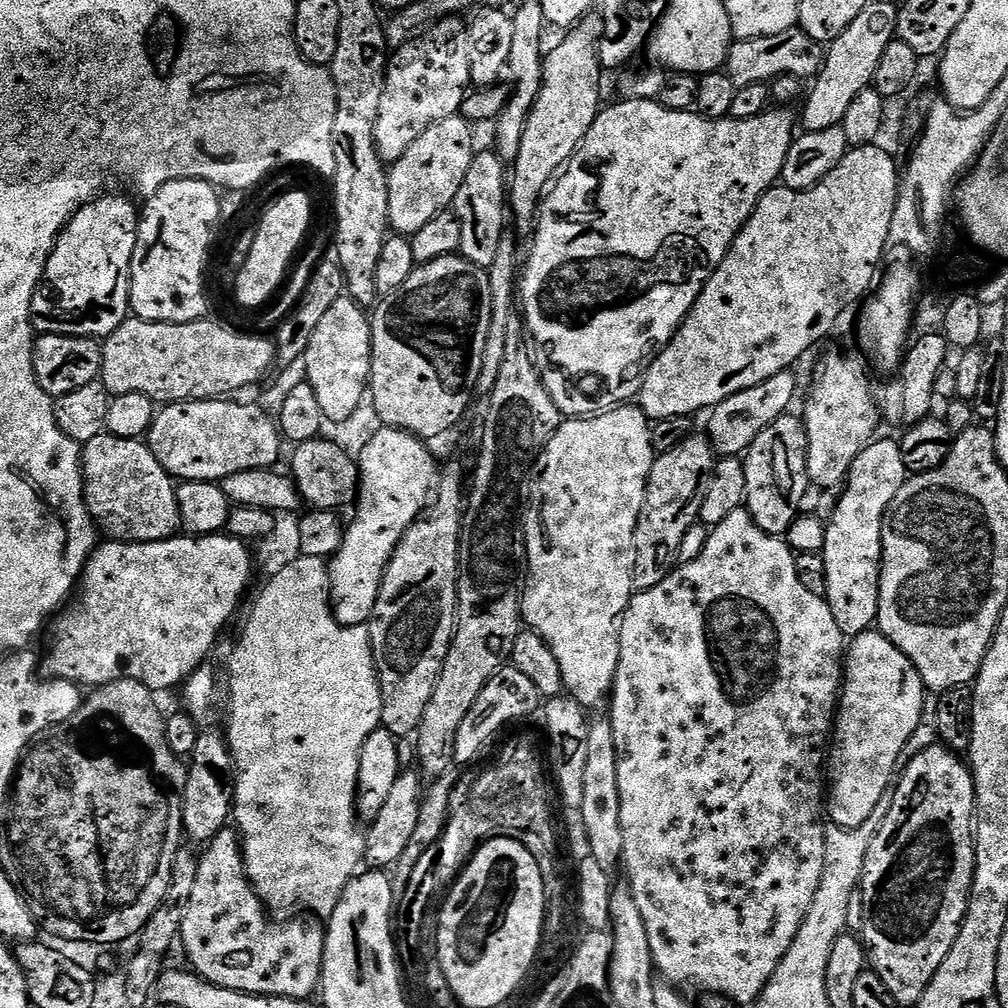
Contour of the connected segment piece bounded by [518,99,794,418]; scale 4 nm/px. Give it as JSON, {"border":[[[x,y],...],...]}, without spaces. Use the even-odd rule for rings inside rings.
{"border":[[[621,99],[620,104],[612,104],[605,107],[602,111],[596,115],[596,121],[594,126],[590,126],[590,130],[586,130],[586,138],[582,138],[582,142],[578,146],[578,150],[570,159],[568,159],[566,167],[557,175],[554,183],[551,185],[550,191],[545,195],[544,199],[540,201],[540,211],[538,213],[538,219],[534,225],[534,231],[531,233],[530,239],[532,239],[532,249],[528,252],[528,261],[523,261],[522,271],[518,276],[518,304],[519,307],[524,307],[524,320],[526,325],[526,332],[529,337],[533,336],[538,343],[544,344],[544,348],[548,351],[548,356],[552,359],[552,364],[556,368],[552,368],[549,372],[543,373],[542,379],[546,390],[550,394],[552,401],[558,406],[561,417],[564,418],[579,418],[582,416],[593,415],[597,411],[598,405],[596,400],[600,403],[600,406],[608,406],[613,402],[624,402],[628,395],[637,391],[638,385],[648,370],[649,364],[652,362],[652,357],[656,355],[660,349],[666,347],[672,340],[672,335],[680,329],[680,323],[682,323],[688,316],[688,311],[694,306],[694,302],[702,294],[702,290],[706,286],[706,282],[714,274],[714,270],[718,270],[718,266],[722,262],[722,258],[726,258],[726,254],[730,250],[730,246],[734,242],[734,238],[742,230],[744,223],[750,218],[750,214],[758,206],[758,202],[764,196],[765,192],[769,188],[773,187],[780,180],[780,171],[782,166],[786,162],[786,154],[790,150],[794,139],[794,131],[792,132],[792,116],[787,107],[776,106],[767,112],[758,114],[754,118],[746,118],[745,120],[733,120],[731,118],[725,118],[721,120],[709,120],[707,117],[701,114],[697,114],[695,111],[689,110],[687,112],[675,112],[669,108],[663,108],[656,100],[626,100]],[[568,376],[572,380],[585,380],[586,383],[596,383],[598,387],[604,388],[604,392],[600,392],[596,396],[596,400],[592,396],[587,396],[584,392],[568,392]]]}

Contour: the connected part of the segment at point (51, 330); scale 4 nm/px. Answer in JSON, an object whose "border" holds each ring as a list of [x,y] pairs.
{"border":[[[101,194],[92,200],[86,206],[82,206],[69,218],[68,224],[60,232],[60,237],[56,240],[54,250],[50,254],[50,258],[46,262],[46,270],[44,271],[44,279],[36,288],[36,293],[32,299],[32,326],[37,333],[45,336],[86,336],[90,340],[103,341],[110,334],[114,334],[114,330],[118,330],[118,326],[122,326],[124,320],[129,319],[130,305],[128,303],[128,291],[132,285],[132,259],[134,258],[134,246],[136,245],[136,235],[140,229],[140,212],[127,200],[124,196],[108,196],[109,194]]]}

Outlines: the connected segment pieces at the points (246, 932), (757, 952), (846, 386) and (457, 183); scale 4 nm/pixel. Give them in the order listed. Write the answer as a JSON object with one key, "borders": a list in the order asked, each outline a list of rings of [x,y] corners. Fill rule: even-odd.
{"borders":[[[[231,827],[223,828],[208,842],[204,851],[205,854],[199,857],[197,881],[191,891],[178,939],[181,945],[184,943],[184,952],[192,963],[189,964],[191,971],[214,986],[248,992],[251,996],[281,996],[295,1000],[315,997],[320,988],[320,977],[324,974],[325,925],[308,914],[283,922],[270,919],[264,901],[248,880],[248,871],[244,868],[244,849]]],[[[742,507],[742,508],[739,508],[739,509],[738,509],[738,510],[734,510],[734,514],[730,514],[730,515],[729,515],[729,516],[728,516],[728,517],[727,517],[727,518],[722,518],[722,522],[718,522],[718,523],[717,523],[717,524],[716,524],[716,525],[715,525],[715,526],[714,526],[714,527],[713,527],[713,528],[712,528],[712,529],[711,529],[711,531],[709,531],[709,534],[708,534],[708,541],[707,541],[707,542],[706,542],[706,546],[705,546],[705,547],[704,547],[704,549],[703,549],[703,550],[702,550],[702,554],[698,554],[698,558],[694,558],[694,562],[690,562],[690,563],[689,563],[689,564],[680,564],[680,565],[679,565],[679,566],[677,566],[677,567],[675,567],[675,568],[673,568],[673,570],[672,570],[672,572],[671,572],[671,573],[670,573],[670,574],[669,574],[669,575],[668,575],[668,577],[667,577],[667,578],[665,578],[665,579],[664,579],[664,580],[663,580],[663,581],[662,581],[662,582],[658,582],[658,586],[654,586],[654,587],[653,587],[653,588],[646,588],[646,589],[643,589],[643,590],[640,590],[640,591],[637,591],[637,592],[636,592],[636,593],[635,593],[635,595],[633,595],[633,598],[632,598],[632,600],[631,600],[631,602],[629,602],[629,604],[628,604],[628,609],[626,609],[626,611],[625,611],[625,612],[624,612],[624,614],[623,614],[623,617],[622,617],[622,619],[621,619],[621,621],[620,621],[620,653],[619,653],[619,654],[618,654],[618,670],[617,670],[617,671],[616,671],[616,680],[615,680],[615,681],[614,681],[614,683],[613,683],[613,684],[612,684],[612,690],[611,690],[611,693],[610,693],[610,705],[611,705],[611,704],[612,704],[612,713],[610,713],[610,719],[611,719],[611,721],[612,721],[612,729],[613,729],[613,730],[614,730],[614,746],[615,746],[615,747],[616,747],[616,749],[617,749],[617,750],[618,750],[618,794],[619,794],[619,795],[620,795],[620,817],[621,817],[621,818],[622,818],[622,834],[623,834],[623,835],[624,835],[624,855],[623,855],[623,857],[622,857],[622,868],[623,868],[623,871],[625,871],[625,870],[626,870],[626,871],[628,871],[628,880],[626,880],[626,884],[627,884],[627,887],[629,887],[629,888],[631,888],[631,889],[632,889],[632,893],[633,893],[633,894],[634,894],[634,902],[638,902],[638,910],[639,910],[639,912],[640,912],[640,913],[642,913],[642,922],[646,922],[646,938],[648,938],[648,939],[649,939],[649,940],[650,940],[650,954],[651,954],[651,955],[652,955],[652,963],[653,963],[653,965],[654,965],[654,968],[655,968],[655,971],[656,971],[656,972],[657,972],[657,973],[659,973],[659,975],[660,975],[660,976],[661,976],[661,977],[663,977],[663,979],[665,979],[665,980],[667,980],[667,981],[668,981],[668,983],[669,983],[669,984],[671,984],[671,985],[673,985],[673,986],[675,986],[675,987],[676,987],[676,988],[677,988],[677,989],[680,989],[680,990],[685,990],[685,989],[684,989],[684,988],[705,988],[705,989],[704,989],[704,990],[703,990],[703,991],[704,991],[704,992],[705,992],[705,993],[708,993],[708,994],[715,994],[715,995],[717,995],[717,996],[726,996],[726,997],[728,997],[728,999],[729,999],[729,1000],[731,1000],[731,1001],[732,1001],[732,1003],[733,1003],[733,1005],[736,1005],[736,1006],[740,1006],[740,1004],[748,1004],[748,1006],[752,1006],[752,1005],[755,1005],[755,1003],[756,1003],[756,1001],[757,1001],[757,1000],[759,1000],[759,998],[760,998],[760,995],[761,995],[761,994],[762,994],[762,990],[763,990],[763,989],[764,989],[764,987],[765,987],[765,986],[766,986],[766,985],[768,985],[768,983],[769,983],[769,982],[770,982],[770,978],[771,978],[771,977],[772,977],[772,975],[774,975],[774,974],[775,974],[775,972],[776,972],[776,971],[777,971],[777,970],[778,970],[778,966],[779,966],[779,965],[780,965],[780,963],[781,963],[781,962],[782,962],[782,958],[786,958],[786,950],[790,950],[790,942],[794,942],[794,938],[795,938],[795,937],[796,937],[796,935],[797,935],[797,934],[798,934],[798,930],[799,930],[799,929],[800,929],[800,927],[801,927],[801,926],[802,926],[802,922],[803,922],[803,921],[804,921],[804,919],[805,919],[805,918],[806,918],[806,910],[810,910],[810,902],[814,902],[814,894],[818,894],[818,882],[822,882],[822,870],[823,870],[823,869],[824,869],[824,863],[825,863],[825,862],[826,862],[826,838],[825,838],[825,837],[824,837],[824,826],[825,826],[825,823],[826,823],[826,753],[827,753],[827,752],[828,752],[828,751],[829,751],[829,748],[830,748],[830,737],[831,737],[831,736],[832,736],[832,735],[833,735],[833,732],[834,732],[834,717],[835,717],[835,715],[836,715],[836,713],[837,713],[837,711],[838,711],[838,701],[839,701],[839,698],[840,698],[840,693],[841,693],[841,691],[842,691],[842,665],[843,665],[843,663],[844,663],[844,658],[845,658],[845,655],[846,655],[846,637],[845,637],[845,634],[844,634],[844,632],[843,632],[843,631],[842,631],[842,630],[838,630],[838,622],[834,622],[834,614],[833,614],[833,613],[832,613],[832,611],[831,611],[831,610],[830,610],[830,606],[829,606],[829,605],[828,605],[828,602],[827,602],[827,599],[825,599],[825,597],[822,597],[822,596],[819,596],[819,595],[818,595],[818,594],[810,594],[810,590],[806,590],[806,586],[802,586],[802,582],[798,582],[798,570],[797,570],[797,569],[796,569],[796,558],[797,558],[797,553],[795,553],[795,552],[793,552],[793,551],[792,551],[792,549],[791,549],[791,548],[789,548],[789,547],[788,547],[788,545],[787,545],[787,543],[785,543],[785,541],[784,541],[784,540],[783,540],[783,539],[781,539],[781,537],[778,537],[778,536],[771,536],[771,535],[770,535],[770,534],[766,534],[766,533],[765,533],[765,532],[764,532],[764,531],[763,531],[763,530],[761,530],[761,529],[760,529],[760,528],[759,528],[759,526],[757,526],[757,524],[755,524],[755,523],[754,523],[754,522],[753,522],[753,520],[752,520],[752,515],[750,515],[750,513],[749,513],[749,512],[748,512],[748,509],[747,509],[747,507]]],[[[859,350],[828,352],[816,364],[816,377],[802,411],[808,435],[808,482],[813,489],[843,485],[854,458],[858,458],[862,449],[877,435],[880,412],[876,409],[868,368],[869,357]]],[[[457,114],[446,118],[430,126],[430,130],[426,130],[426,134],[422,134],[422,138],[418,138],[418,142],[414,142],[410,150],[406,150],[406,154],[402,154],[402,158],[398,158],[398,162],[391,165],[388,172],[390,194],[388,226],[393,233],[410,238],[418,230],[422,230],[422,226],[426,226],[430,218],[434,218],[440,212],[449,211],[455,205],[456,195],[466,178],[466,170],[470,170],[470,162],[474,155],[471,127],[473,128],[473,125],[463,115]]]]}

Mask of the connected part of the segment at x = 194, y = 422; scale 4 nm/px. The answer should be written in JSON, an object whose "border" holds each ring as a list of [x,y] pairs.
{"border":[[[235,399],[183,400],[181,404],[166,404],[157,411],[148,429],[146,443],[148,449],[158,458],[158,462],[169,476],[177,481],[204,480],[221,482],[230,474],[239,471],[271,469],[280,456],[282,437],[277,421],[272,420],[256,404],[235,404]]]}

